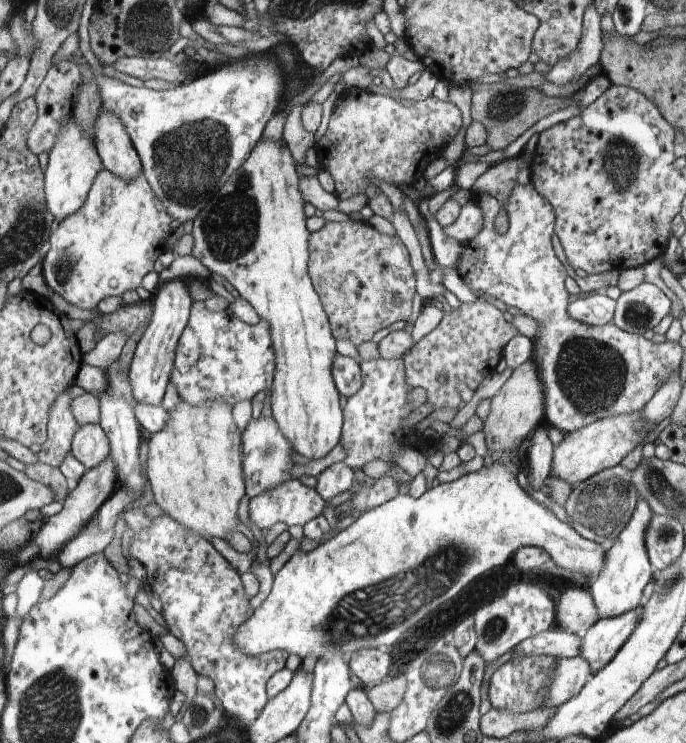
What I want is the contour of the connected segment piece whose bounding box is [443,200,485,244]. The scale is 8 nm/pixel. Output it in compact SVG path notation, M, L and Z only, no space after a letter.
M470 200L462 206L462 214L457 218L457 222L445 230L447 236L455 238L462 243L469 243L474 238L477 238L481 231L485 228L485 218L483 211L475 202Z

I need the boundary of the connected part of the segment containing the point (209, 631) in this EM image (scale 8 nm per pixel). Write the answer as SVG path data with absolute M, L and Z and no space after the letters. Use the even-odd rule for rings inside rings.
M169 515L154 518L149 528L133 534L130 556L137 559L146 570L144 582L160 597L161 614L170 632L187 646L191 664L198 674L203 674L212 680L215 696L221 701L222 708L226 714L229 714L230 720L249 727L259 718L270 701L267 683L275 673L286 666L290 657L289 652L271 650L259 656L250 656L246 651L239 650L235 638L238 637L243 624L251 620L256 609L251 608L249 604L251 596L247 596L245 592L241 574L211 542L199 536L197 532L189 530L187 526L180 526L179 522Z

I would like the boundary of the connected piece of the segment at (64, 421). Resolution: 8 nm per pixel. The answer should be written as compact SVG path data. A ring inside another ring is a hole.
M65 390L51 406L47 442L40 445L36 452L41 463L51 466L60 467L69 452L72 452L73 438L81 426L71 410L74 399L69 396L68 391Z

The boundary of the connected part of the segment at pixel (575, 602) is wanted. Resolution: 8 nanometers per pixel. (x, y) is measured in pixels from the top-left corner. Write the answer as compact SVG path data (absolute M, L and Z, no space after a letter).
M568 586L563 594L556 597L558 604L556 625L569 632L575 632L575 634L583 636L586 635L589 629L595 626L599 622L599 619L601 619L599 608L597 608L593 597L588 586Z

